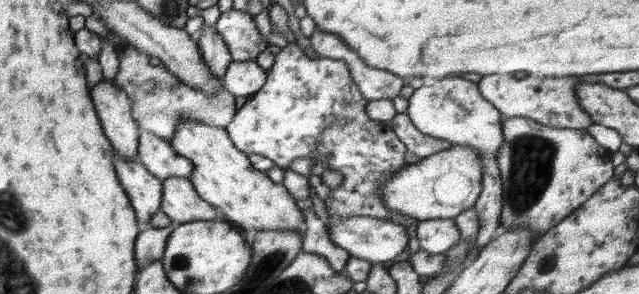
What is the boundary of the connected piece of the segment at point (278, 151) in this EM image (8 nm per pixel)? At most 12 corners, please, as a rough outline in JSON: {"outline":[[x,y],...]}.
{"outline":[[296,43],[226,132],[285,170],[326,160],[329,218],[418,219],[378,188],[407,148],[346,62]]}

